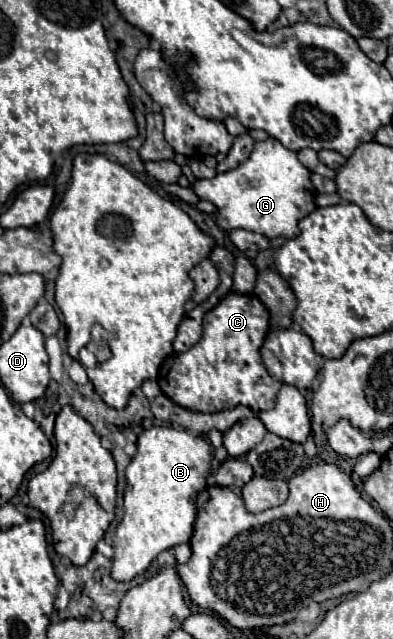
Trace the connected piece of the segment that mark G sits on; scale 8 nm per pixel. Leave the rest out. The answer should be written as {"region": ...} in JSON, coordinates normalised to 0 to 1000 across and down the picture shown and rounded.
{"region":[[[697,216],[651,222],[636,247],[606,263],[550,272],[539,282],[499,282],[489,297],[504,310],[550,322],[550,347],[565,360],[585,363],[595,357],[616,357],[672,366],[687,376],[707,369],[753,372],[763,363],[763,341],[804,326],[804,297],[789,288],[789,266],[763,257],[753,238],[738,238]]]}

